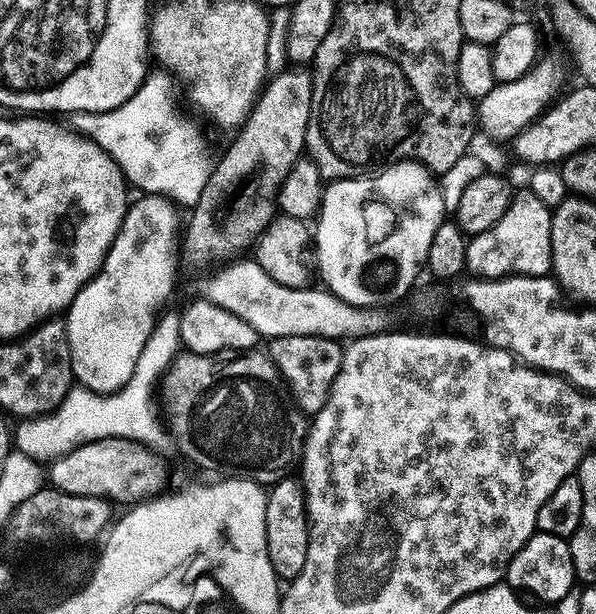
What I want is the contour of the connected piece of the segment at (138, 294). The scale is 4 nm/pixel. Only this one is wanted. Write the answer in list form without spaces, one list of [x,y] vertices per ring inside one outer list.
[[[143,193],[139,198],[139,202],[129,203],[124,224],[98,275],[87,286],[80,288],[68,311],[70,345],[74,348],[82,346],[81,385],[97,394],[119,390],[132,376],[136,360],[140,352],[144,352],[144,344],[148,344],[148,336],[154,331],[155,321],[163,309],[161,306],[169,300],[174,281],[178,278],[180,231],[184,226],[183,219],[178,219],[179,207],[164,194]]]

